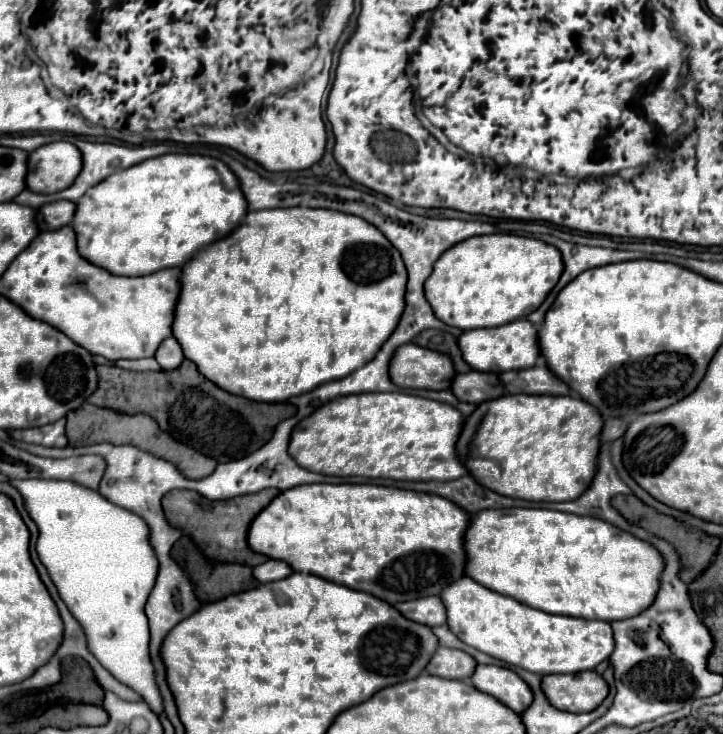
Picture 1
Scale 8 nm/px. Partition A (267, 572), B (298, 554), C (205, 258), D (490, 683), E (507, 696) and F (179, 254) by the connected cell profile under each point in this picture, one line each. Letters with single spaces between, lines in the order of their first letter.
A
B
C
D E
F

